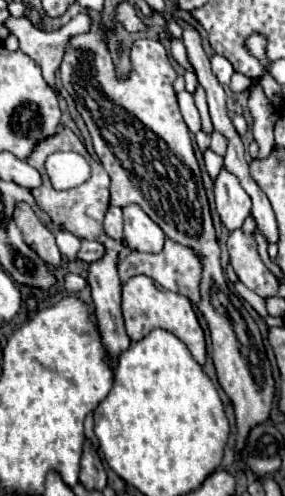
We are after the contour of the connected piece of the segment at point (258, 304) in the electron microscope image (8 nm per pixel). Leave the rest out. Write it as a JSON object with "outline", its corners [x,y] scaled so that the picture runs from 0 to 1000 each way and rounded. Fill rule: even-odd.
{"outline":[[[832,567],[821,573],[821,581],[832,593],[863,605],[891,621],[891,625],[919,637],[919,641],[933,641],[933,637],[940,637],[926,603],[905,597],[895,589],[863,581],[842,567]]]}

